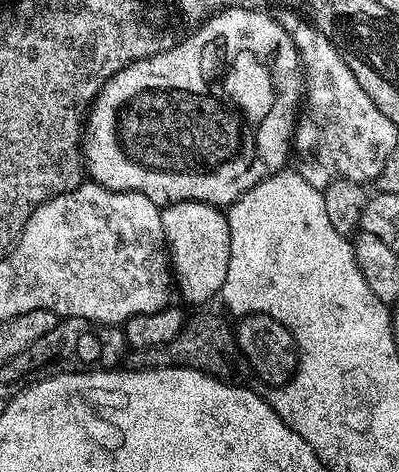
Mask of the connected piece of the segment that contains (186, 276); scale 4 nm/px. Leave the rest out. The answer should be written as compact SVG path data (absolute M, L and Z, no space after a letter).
M181 201L166 205L161 209L165 242L168 245L168 255L171 258L172 274L175 278L175 289L189 305L205 307L209 300L220 294L223 283L227 279L227 263L229 262L229 218L220 213L216 204L207 201Z

